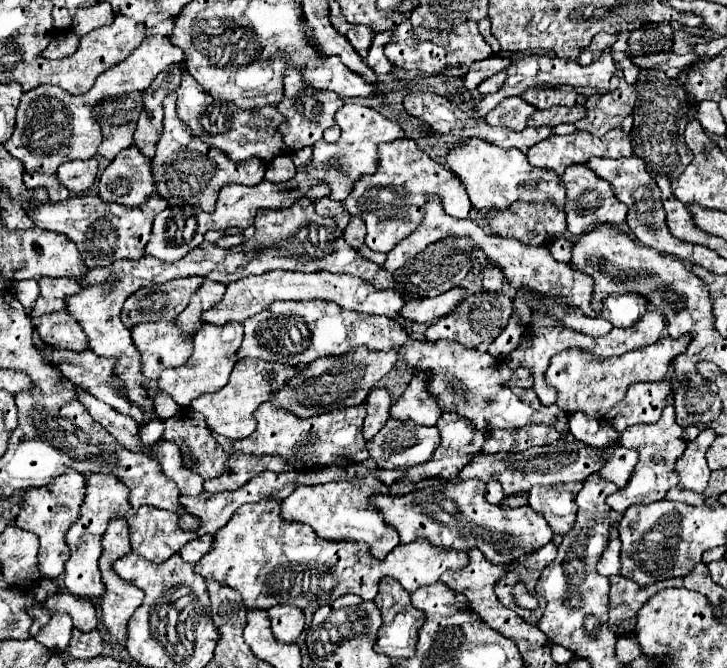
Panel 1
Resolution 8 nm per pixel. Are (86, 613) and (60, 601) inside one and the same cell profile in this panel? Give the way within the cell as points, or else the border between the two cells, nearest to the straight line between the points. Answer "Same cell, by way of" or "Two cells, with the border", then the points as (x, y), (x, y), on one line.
Same cell, by way of (73, 607)

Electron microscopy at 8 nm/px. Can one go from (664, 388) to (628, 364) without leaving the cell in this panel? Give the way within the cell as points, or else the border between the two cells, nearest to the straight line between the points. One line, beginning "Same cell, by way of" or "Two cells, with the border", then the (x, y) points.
Two cells, with the border (605, 419), (605, 415), (624, 398), (630, 384), (657, 382), (666, 379)

